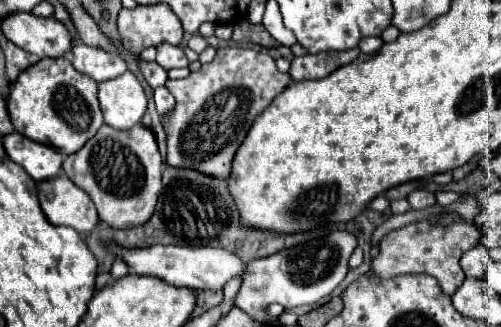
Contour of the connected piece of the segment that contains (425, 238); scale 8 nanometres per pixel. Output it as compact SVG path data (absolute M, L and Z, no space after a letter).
M428 220L414 222L408 226L402 226L398 230L388 232L380 240L380 254L372 260L372 272L382 278L392 278L398 274L410 274L410 272L424 272L434 278L438 278L440 286L448 296L454 294L454 290L464 282L464 272L460 268L460 258L466 250L478 246L482 240L480 226L474 222L454 220L448 226L432 224Z

